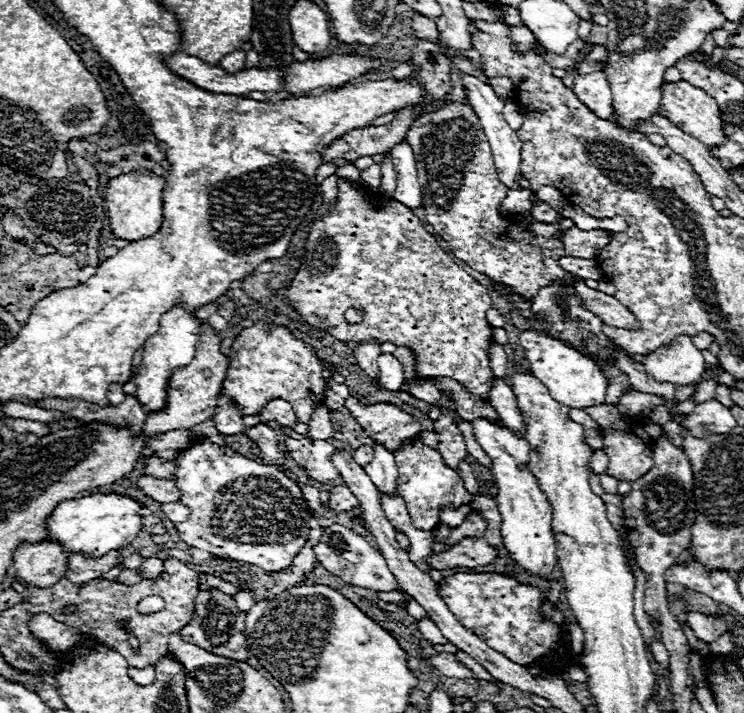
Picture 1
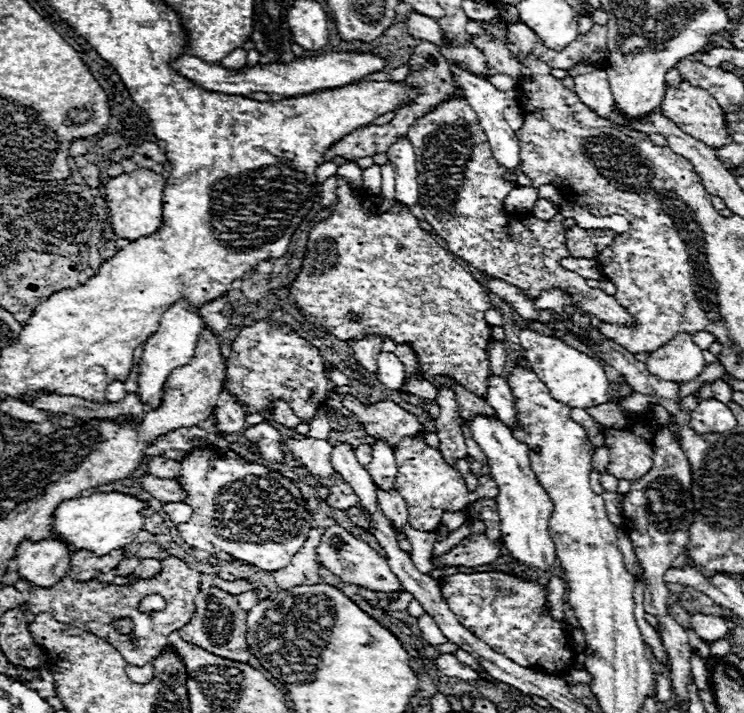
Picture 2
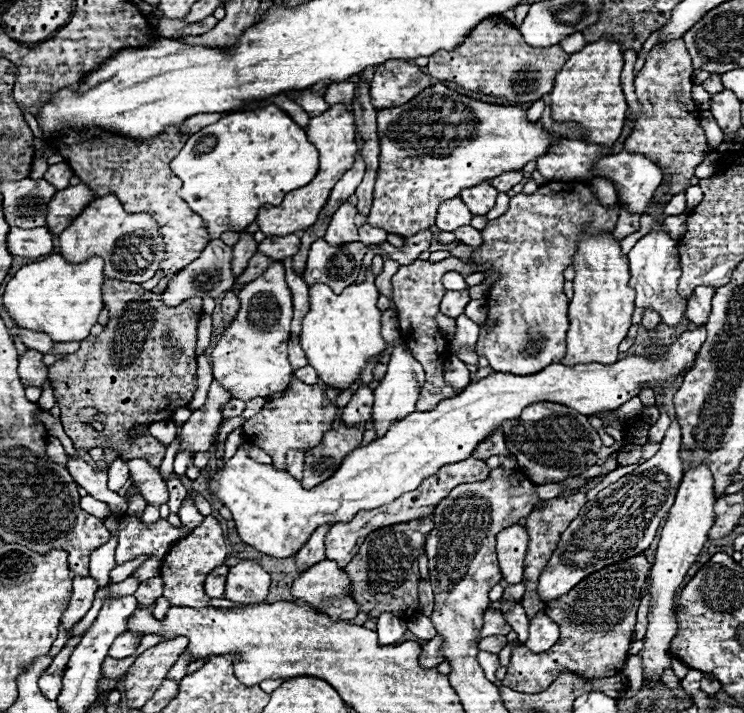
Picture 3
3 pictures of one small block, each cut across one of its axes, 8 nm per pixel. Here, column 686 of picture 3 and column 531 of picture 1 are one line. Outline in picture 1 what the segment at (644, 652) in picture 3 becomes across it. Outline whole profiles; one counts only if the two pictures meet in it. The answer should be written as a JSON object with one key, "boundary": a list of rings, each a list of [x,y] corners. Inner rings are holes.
{"boundary":[[[476,418],[470,422],[474,430],[476,442],[482,446],[482,450],[490,456],[492,460],[492,476],[498,486],[498,512],[502,516],[502,540],[506,550],[510,552],[508,556],[518,562],[528,572],[534,574],[550,574],[556,566],[556,540],[550,528],[552,520],[552,506],[538,486],[538,480],[530,472],[528,464],[528,452],[530,446],[528,442],[522,442],[516,438],[506,426],[498,422],[490,422],[486,418]]]}

